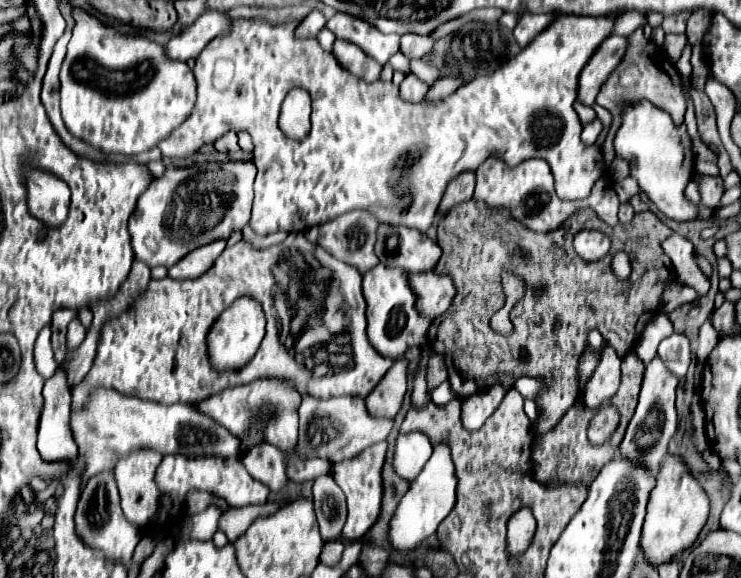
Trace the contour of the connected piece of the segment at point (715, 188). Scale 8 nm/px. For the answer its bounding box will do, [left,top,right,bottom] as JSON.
[693,171,723,209]

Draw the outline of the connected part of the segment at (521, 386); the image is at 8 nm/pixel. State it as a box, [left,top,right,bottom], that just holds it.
[515,377,547,399]

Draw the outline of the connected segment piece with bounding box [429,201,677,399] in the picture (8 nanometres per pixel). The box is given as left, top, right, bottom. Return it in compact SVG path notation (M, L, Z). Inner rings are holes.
M467 201L461 203L457 207L453 207L445 219L441 219L439 223L439 231L437 231L437 245L441 247L443 255L437 263L437 271L439 273L447 273L451 275L455 287L457 287L457 295L461 297L461 303L451 303L449 311L445 311L445 315L437 317L431 327L429 327L429 345L437 355L443 355L447 369L449 369L449 383L455 391L455 395L459 399L465 399L469 395L475 395L477 391L485 389L485 385L511 385L511 377L519 377L517 369L535 369L539 361L547 361L547 359L581 359L585 347L587 347L587 335L591 329L597 329L599 333L603 333L603 339L615 349L615 351L623 351L623 357L629 353L629 349L635 345L635 341L641 337L641 331L645 329L645 325L653 319L653 315L657 313L657 309L661 309L661 297L665 293L667 283L675 281L675 267L671 263L671 259L665 255L661 243L673 233L673 229L669 229L655 213L645 211L645 213L637 213L635 219L631 221L631 225L617 225L617 227L609 227L605 225L595 211L591 209L581 209L577 213L571 215L569 221L565 221L563 227L559 227L555 233L545 233L545 241L549 243L547 247L547 255L543 257L535 257L531 255L531 239L543 239L543 235L535 235L529 229L525 229L525 239L515 239L515 221L511 219L511 215L505 209L489 209L485 203L481 201ZM579 229L599 229L609 233L609 237L617 237L613 251L625 251L631 257L633 263L633 275L627 281L617 281L611 275L609 263L611 263L611 255L607 255L605 259L599 259L595 263L587 263L581 261L573 247L571 247L571 239L575 235L575 231ZM501 273L519 273L525 281L525 301L527 303L517 303L511 309L511 321L515 325L515 331L509 339L495 335L489 329L489 317L499 311L505 305L503 299L503 285L501 285ZM523 347L529 347L529 359L527 363L523 363L519 359L519 351Z

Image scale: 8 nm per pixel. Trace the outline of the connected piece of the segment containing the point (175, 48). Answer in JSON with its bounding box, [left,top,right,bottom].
[165,9,233,61]

